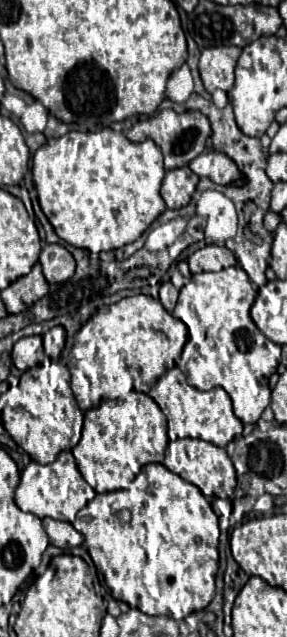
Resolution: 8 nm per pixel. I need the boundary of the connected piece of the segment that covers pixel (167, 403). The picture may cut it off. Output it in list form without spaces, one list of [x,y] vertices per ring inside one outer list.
[[[172,368],[151,388],[149,396],[158,404],[167,418],[170,441],[181,438],[202,438],[216,446],[226,446],[228,442],[242,434],[242,422],[232,412],[232,400],[224,388],[212,388],[208,392],[196,390],[186,382],[180,368]]]

